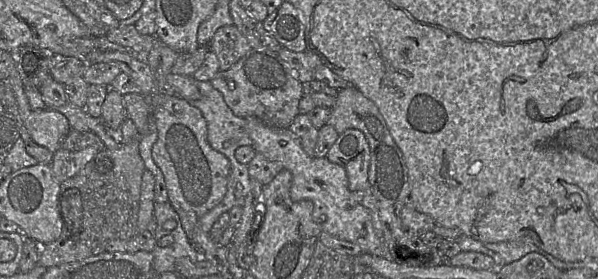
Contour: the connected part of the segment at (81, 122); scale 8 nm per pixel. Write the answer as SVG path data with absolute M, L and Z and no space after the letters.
M65 104L55 110L62 113L69 121L71 129L95 133L108 149L117 149L122 143L116 142L106 131L106 125L101 118L94 118L85 109L72 104Z

